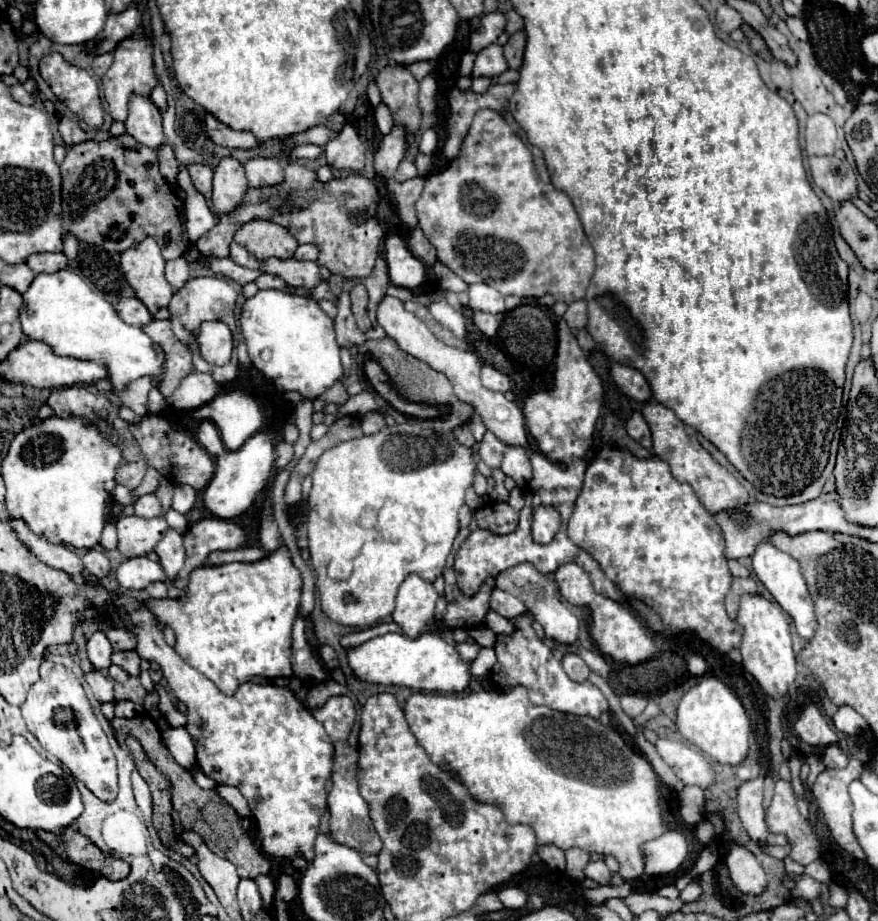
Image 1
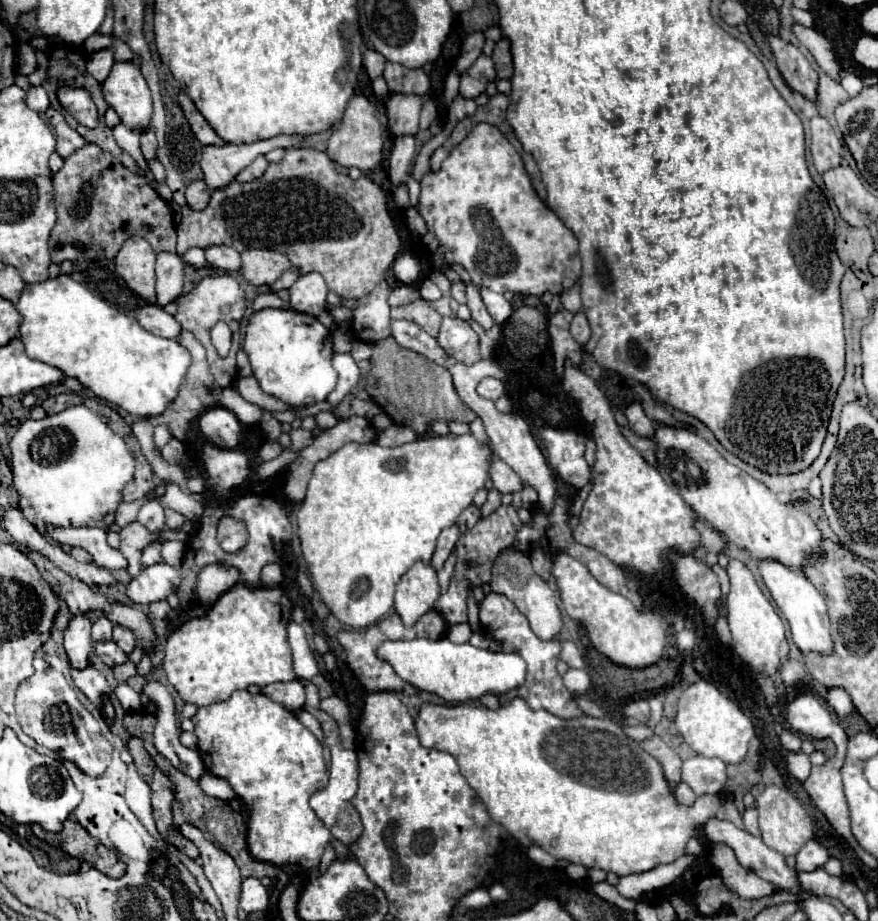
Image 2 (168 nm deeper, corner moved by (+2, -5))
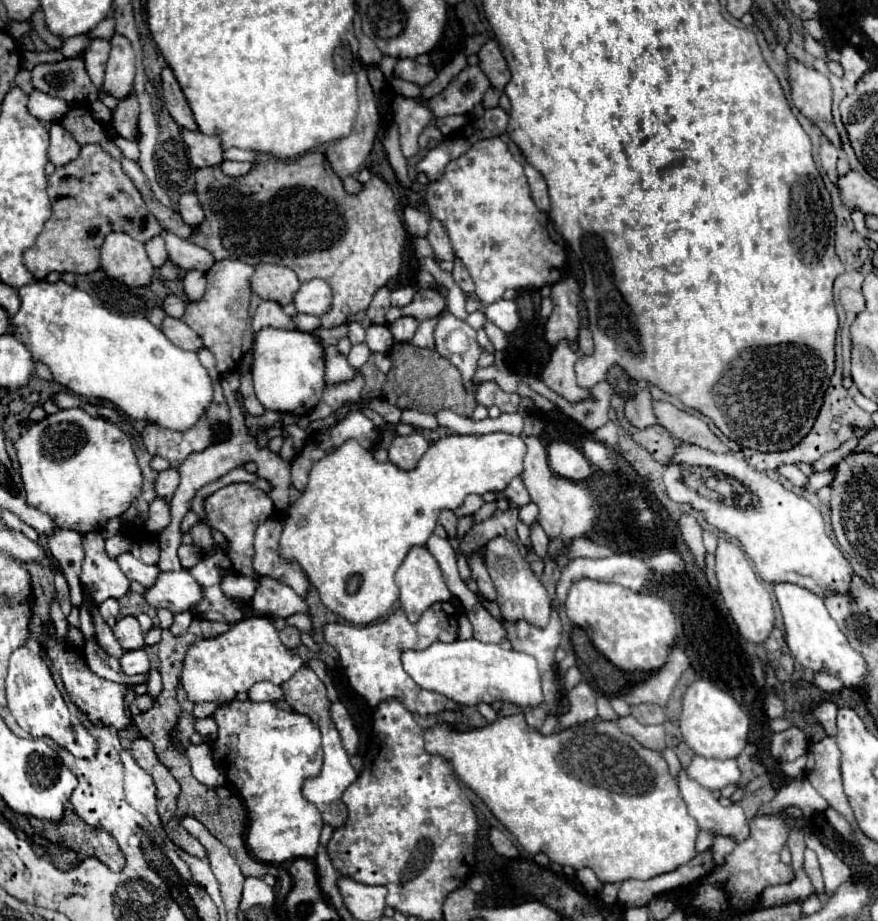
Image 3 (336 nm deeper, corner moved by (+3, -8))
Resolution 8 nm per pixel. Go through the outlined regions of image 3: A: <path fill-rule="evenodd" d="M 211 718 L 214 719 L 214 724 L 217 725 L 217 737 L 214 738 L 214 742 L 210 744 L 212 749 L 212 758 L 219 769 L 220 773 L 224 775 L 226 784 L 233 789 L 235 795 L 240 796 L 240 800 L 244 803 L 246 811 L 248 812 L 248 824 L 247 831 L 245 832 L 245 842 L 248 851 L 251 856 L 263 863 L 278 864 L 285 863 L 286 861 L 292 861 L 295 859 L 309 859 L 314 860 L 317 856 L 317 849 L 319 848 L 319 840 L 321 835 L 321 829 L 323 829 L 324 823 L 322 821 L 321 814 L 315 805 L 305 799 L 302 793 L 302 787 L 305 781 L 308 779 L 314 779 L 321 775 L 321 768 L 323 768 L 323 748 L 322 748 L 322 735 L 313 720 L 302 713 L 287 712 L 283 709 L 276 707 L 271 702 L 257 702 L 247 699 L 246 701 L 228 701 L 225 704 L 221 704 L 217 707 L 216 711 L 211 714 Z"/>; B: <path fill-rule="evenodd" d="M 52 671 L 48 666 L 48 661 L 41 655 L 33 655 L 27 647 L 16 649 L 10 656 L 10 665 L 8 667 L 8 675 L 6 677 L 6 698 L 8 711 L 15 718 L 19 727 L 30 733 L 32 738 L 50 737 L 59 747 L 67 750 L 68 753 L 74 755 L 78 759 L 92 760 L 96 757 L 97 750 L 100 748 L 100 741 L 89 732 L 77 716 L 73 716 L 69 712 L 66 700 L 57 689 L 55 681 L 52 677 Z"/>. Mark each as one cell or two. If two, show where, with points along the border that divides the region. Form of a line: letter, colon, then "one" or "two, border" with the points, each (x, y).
A: one
B: one

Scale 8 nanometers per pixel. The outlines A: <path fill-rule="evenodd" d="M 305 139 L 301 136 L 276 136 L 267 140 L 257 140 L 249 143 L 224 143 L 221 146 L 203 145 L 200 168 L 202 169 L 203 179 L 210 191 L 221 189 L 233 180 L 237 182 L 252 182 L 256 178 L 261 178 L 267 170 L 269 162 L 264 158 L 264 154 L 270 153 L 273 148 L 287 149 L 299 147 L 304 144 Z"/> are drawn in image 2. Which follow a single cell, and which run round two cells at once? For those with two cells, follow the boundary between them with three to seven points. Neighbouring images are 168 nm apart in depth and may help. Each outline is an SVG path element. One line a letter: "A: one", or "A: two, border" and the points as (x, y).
A: two, border (263, 155), (258, 155), (246, 165), (235, 176), (235, 179)

